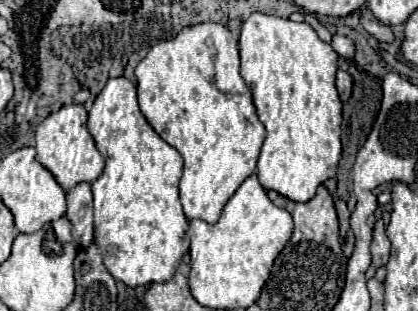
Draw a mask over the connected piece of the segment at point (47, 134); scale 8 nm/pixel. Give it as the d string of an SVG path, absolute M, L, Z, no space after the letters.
M83 105L61 107L57 113L51 113L49 117L45 117L35 133L35 139L37 139L37 145L35 145L37 161L47 171L51 171L51 175L63 187L65 193L69 193L79 183L95 181L103 173L105 161L97 151L93 137L87 131L87 111Z

